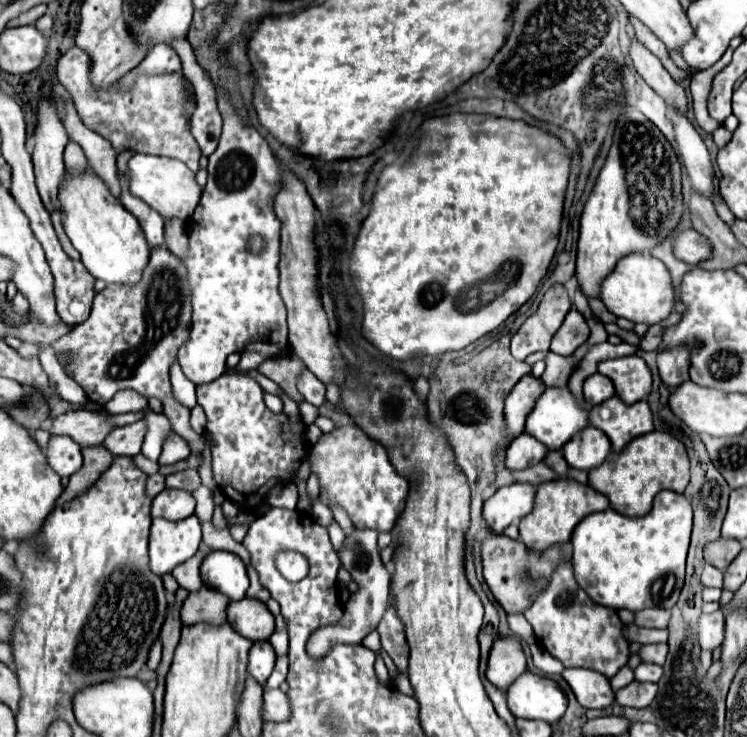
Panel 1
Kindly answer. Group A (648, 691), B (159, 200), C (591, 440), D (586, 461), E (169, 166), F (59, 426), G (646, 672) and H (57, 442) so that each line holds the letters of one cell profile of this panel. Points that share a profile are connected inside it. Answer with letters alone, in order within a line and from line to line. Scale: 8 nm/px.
A
B E
C D
F
G
H

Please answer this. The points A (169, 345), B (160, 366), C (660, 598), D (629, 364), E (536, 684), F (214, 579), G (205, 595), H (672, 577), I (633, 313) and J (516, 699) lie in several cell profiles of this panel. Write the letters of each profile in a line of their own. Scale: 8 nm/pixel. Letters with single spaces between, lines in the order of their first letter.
A B
C H
D
E J
F
G
I

